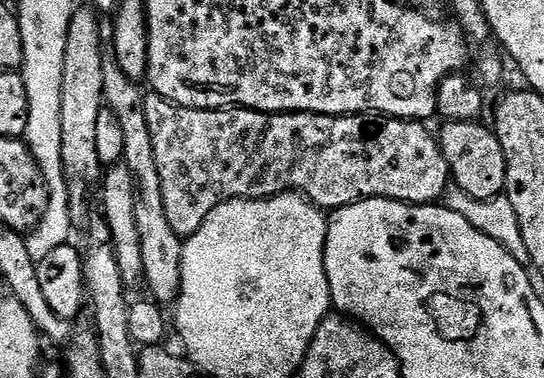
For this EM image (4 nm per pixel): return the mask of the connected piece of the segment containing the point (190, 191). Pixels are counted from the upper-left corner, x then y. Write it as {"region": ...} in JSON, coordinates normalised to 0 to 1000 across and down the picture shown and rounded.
{"region":[[[285,246],[265,254],[268,278],[268,331],[276,331],[276,373],[283,384],[283,429],[290,437],[290,468],[298,479],[298,532],[305,540],[305,574],[313,582],[313,606],[333,638],[344,638],[401,553],[401,542],[419,537],[426,526],[494,526],[498,516],[515,516],[520,505],[542,505],[581,540],[590,553],[634,548],[645,537],[662,537],[669,526],[730,526],[733,537],[763,537],[794,542],[818,524],[827,495],[824,439],[800,354],[785,347],[778,323],[763,315],[726,315],[721,304],[678,299],[675,304],[579,304],[568,294],[531,294],[502,299],[498,294],[469,294],[458,283],[395,283],[393,288],[357,288],[329,283],[309,262]]]}

